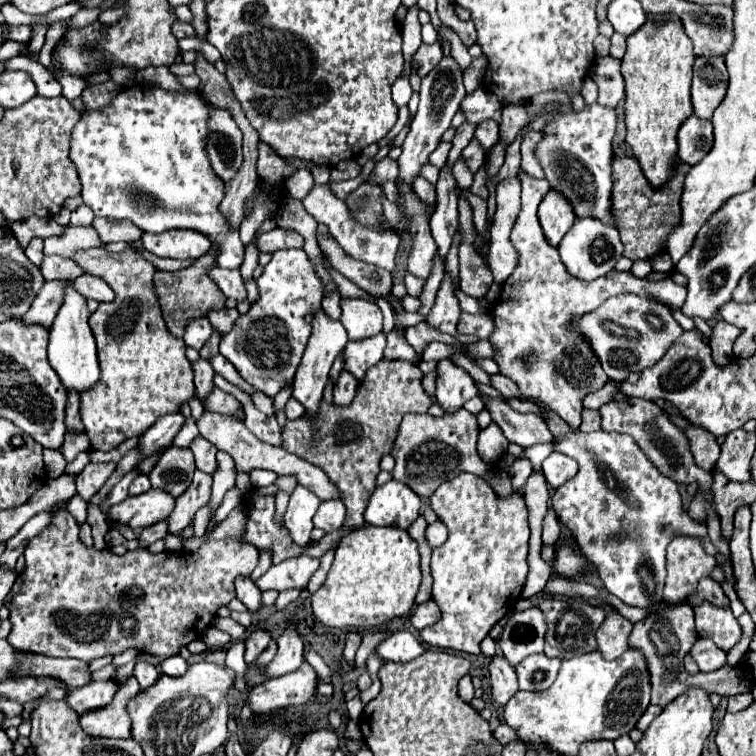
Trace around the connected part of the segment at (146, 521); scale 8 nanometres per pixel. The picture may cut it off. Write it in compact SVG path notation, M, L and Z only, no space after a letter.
M149 489L141 495L127 497L123 503L111 507L109 519L113 523L121 521L133 529L141 529L167 519L173 507L175 507L175 497L171 497L167 491Z

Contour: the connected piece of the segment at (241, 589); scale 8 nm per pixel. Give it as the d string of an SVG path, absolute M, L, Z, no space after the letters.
M237 577L235 579L235 591L237 599L241 599L249 611L257 611L261 607L261 591L249 577Z

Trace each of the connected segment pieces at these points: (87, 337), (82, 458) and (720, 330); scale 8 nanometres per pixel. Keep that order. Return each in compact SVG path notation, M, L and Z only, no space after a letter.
M69 285L67 293L65 293L65 301L63 307L59 309L53 325L51 325L51 335L49 335L49 349L47 349L47 357L51 367L55 369L55 373L59 375L63 387L67 391L77 391L79 395L85 393L87 389L95 387L95 383L99 381L99 359L97 359L97 349L95 349L95 339L91 333L91 327L87 323L89 319L89 311L85 305L85 299Z
M91 449L81 451L81 453L77 455L77 459L75 459L71 465L65 467L65 473L79 473L79 471L89 463L89 461L91 461Z
M721 319L713 325L713 335L709 341L711 341L715 363L723 365L733 359L733 343L739 335L741 335L741 329L737 329L731 323L725 323Z

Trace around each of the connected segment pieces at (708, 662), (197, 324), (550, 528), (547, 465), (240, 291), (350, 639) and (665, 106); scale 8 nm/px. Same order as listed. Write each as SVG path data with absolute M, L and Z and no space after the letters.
M697 639L697 643L691 647L689 655L693 657L693 661L699 665L699 669L703 673L717 671L725 665L725 653L719 647L715 647L715 643L711 643L711 639Z
M195 319L193 323L187 323L187 331L183 335L185 343L197 351L203 349L203 345L209 341L213 333L213 327L211 323L207 323L207 319Z
M553 509L547 511L543 525L545 525L545 527L543 527L543 543L545 543L545 545L557 545L559 539L561 539L563 527L561 527L561 523L557 521Z
M551 453L543 461L543 473L547 477L547 483L557 489L577 473L577 461L563 453Z
M213 267L211 279L219 285L219 289L229 299L235 299L235 301L245 301L247 299L247 291L245 291L245 285L243 285L243 279L241 279L239 271L227 271L227 269L221 269L221 267Z
M351 631L351 633L347 633L345 647L343 647L343 655L351 661L352 669L355 668L354 659L357 649L359 649L359 645L361 645L361 635L359 635L359 633L353 633L353 631Z
M647 15L643 27L627 37L627 53L621 61L621 75L625 79L627 143L653 187L665 183L669 177L669 169L677 155L677 127L693 113L689 95L693 61L695 53L691 39L687 39L679 17L659 19Z

